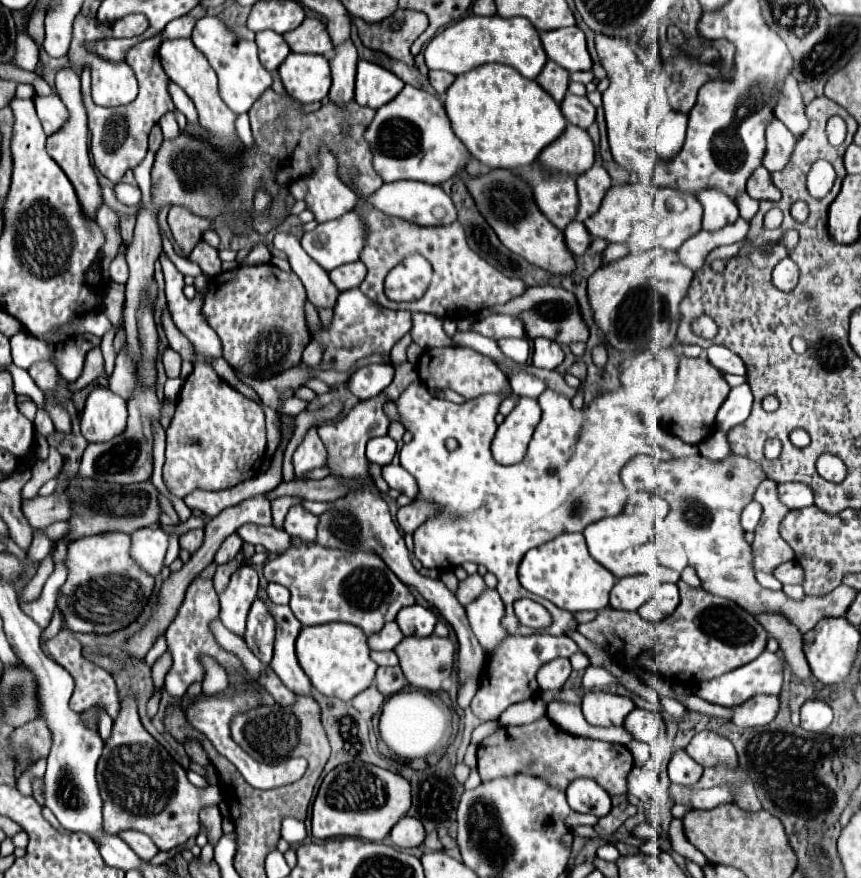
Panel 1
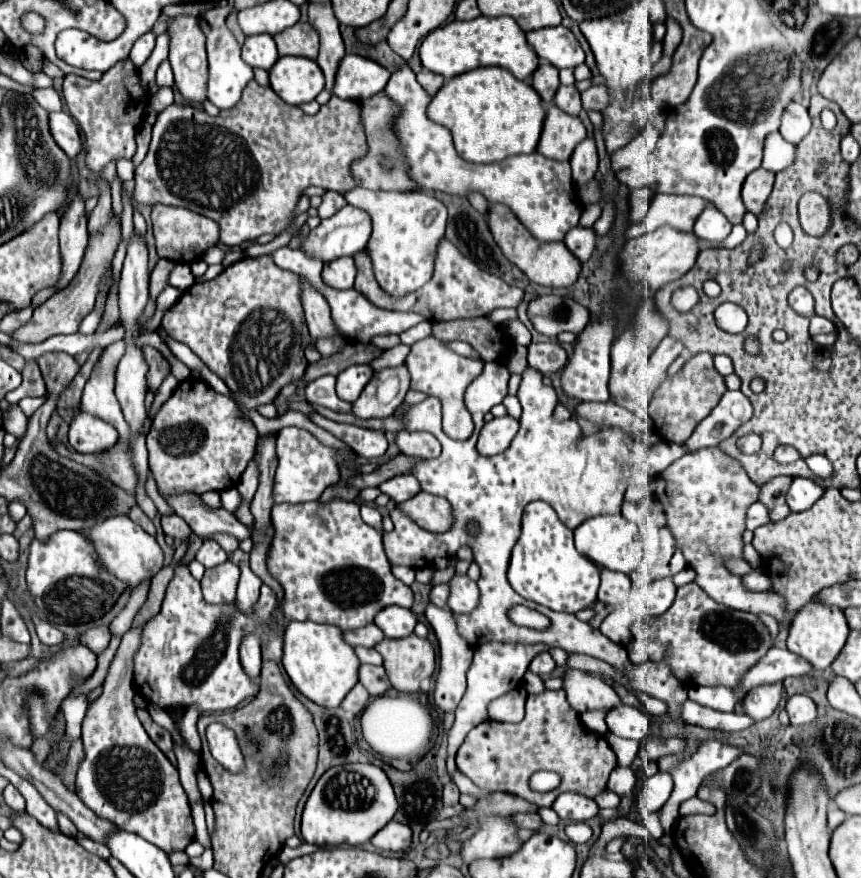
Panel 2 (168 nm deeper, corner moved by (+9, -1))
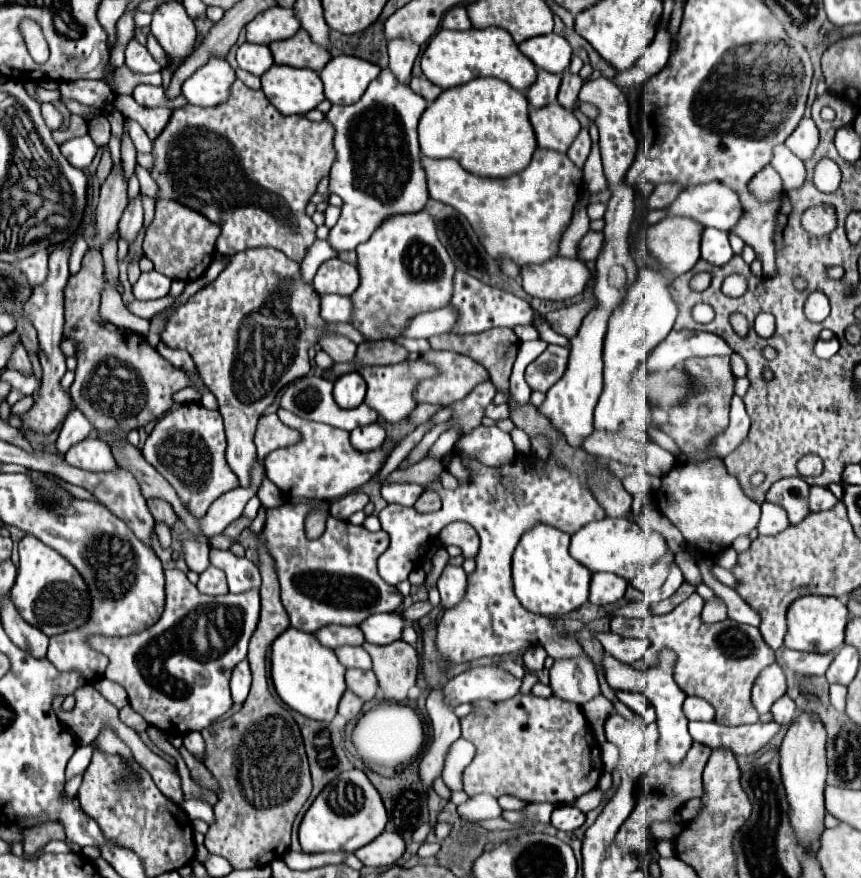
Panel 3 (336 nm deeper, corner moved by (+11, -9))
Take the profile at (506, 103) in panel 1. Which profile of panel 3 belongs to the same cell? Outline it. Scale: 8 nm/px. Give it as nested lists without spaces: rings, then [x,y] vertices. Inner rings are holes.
[[[478,77],[446,89],[430,103],[418,125],[420,151],[432,159],[456,159],[480,177],[508,177],[522,171],[538,149],[530,125],[530,103],[522,91],[496,77]]]

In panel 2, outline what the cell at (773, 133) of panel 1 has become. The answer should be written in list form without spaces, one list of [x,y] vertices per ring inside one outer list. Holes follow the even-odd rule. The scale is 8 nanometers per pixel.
[[[770,133],[764,143],[762,167],[778,173],[794,163],[794,153],[796,153],[796,147],[792,143],[784,141],[780,133]]]

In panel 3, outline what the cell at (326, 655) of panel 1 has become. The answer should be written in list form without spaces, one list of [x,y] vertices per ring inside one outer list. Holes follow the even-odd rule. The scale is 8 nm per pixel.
[[[288,627],[272,643],[272,681],[276,693],[288,707],[302,715],[320,721],[332,721],[338,711],[338,703],[346,691],[344,675],[346,667],[338,661],[336,653],[328,647],[322,647],[320,641],[310,633]]]

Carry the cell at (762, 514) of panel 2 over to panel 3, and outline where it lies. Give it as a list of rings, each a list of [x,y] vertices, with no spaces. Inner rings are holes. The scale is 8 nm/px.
[[[764,501],[762,503],[762,517],[756,527],[758,535],[774,535],[780,529],[784,529],[786,525],[790,525],[790,523],[788,523],[788,517],[784,517],[784,509],[780,509],[774,503]]]

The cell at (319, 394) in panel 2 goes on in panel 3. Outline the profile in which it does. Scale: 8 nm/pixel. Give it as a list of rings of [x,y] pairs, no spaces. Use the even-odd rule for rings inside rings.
[[[302,377],[302,379],[290,383],[284,389],[280,407],[288,409],[288,411],[292,411],[292,413],[296,413],[296,415],[300,415],[304,419],[320,421],[320,423],[326,423],[326,425],[332,425],[332,427],[340,427],[340,429],[346,429],[346,431],[376,423],[376,419],[378,419],[376,411],[368,409],[364,403],[358,405],[356,409],[340,409],[336,405],[336,401],[332,399],[332,383],[328,379],[324,379],[324,377]]]

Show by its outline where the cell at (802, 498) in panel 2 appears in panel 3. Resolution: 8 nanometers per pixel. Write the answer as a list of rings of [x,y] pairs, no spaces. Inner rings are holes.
[[[810,487],[810,495],[808,495],[808,509],[812,513],[816,511],[824,511],[828,507],[832,507],[838,499],[832,495],[832,491],[828,487]]]

